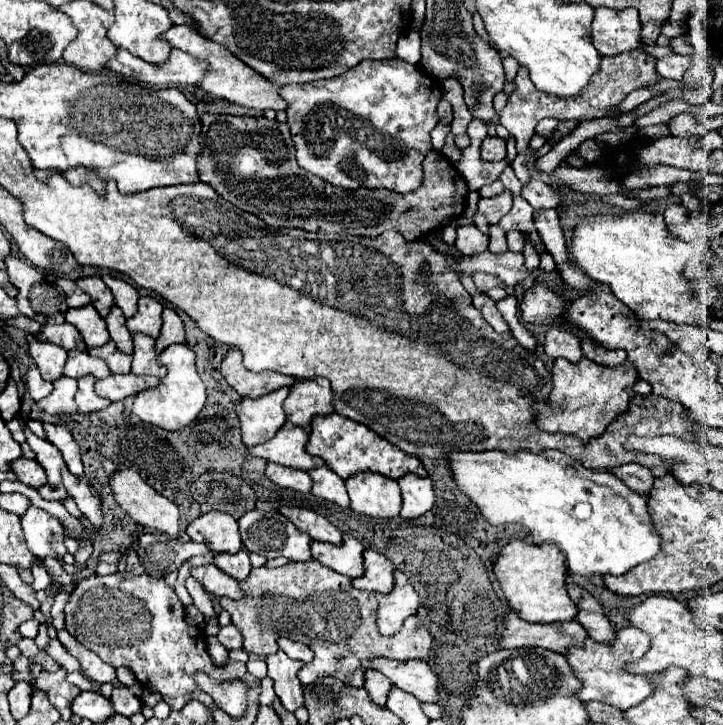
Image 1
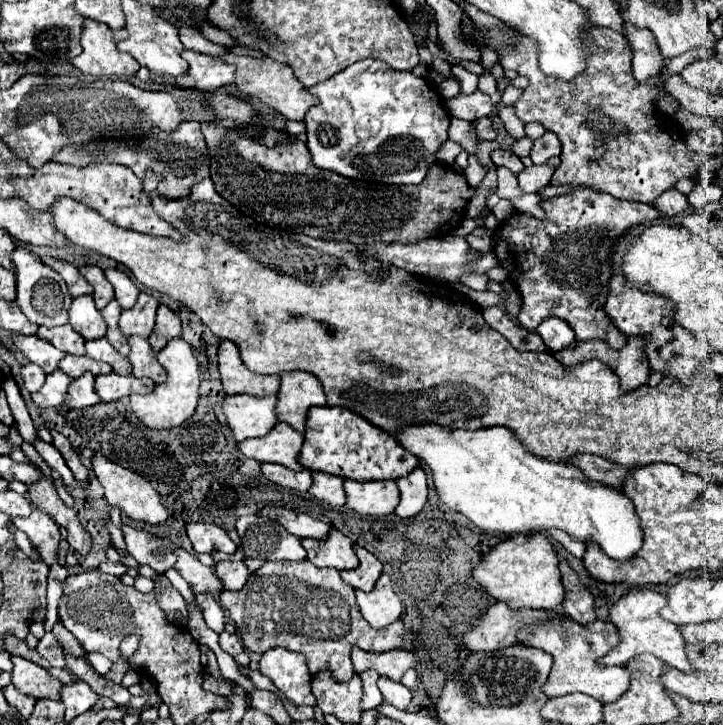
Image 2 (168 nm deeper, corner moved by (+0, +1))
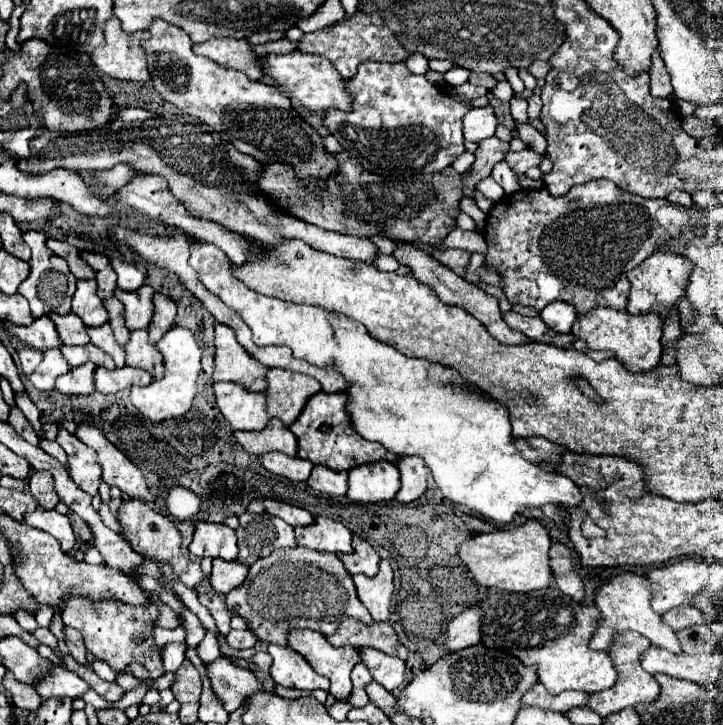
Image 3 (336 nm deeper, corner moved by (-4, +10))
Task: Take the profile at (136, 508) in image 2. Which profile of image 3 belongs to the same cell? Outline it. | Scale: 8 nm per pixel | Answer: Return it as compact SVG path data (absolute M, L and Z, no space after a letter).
M81 423L77 429L77 437L97 451L97 461L103 469L103 481L109 487L119 487L131 499L147 503L157 501L157 495L149 491L141 469L133 465L113 443L109 443L97 427Z

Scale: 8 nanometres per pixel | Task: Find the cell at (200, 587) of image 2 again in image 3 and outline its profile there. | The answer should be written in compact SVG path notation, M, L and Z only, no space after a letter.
M131 499L131 501L127 501L127 503L119 509L119 521L121 521L121 527L123 527L125 539L129 541L129 545L131 545L137 553L145 553L145 555L151 557L151 559L171 563L171 565L173 565L173 571L179 575L179 579L181 579L187 587L191 587L191 589L195 589L195 587L203 581L205 575L203 575L203 571L201 571L201 565L199 565L197 561L191 561L191 557L187 557L187 555L181 553L181 541L183 541L183 539L181 539L179 529L175 527L175 523L173 523L169 517L153 511L153 509L151 509L147 503L143 503L143 501Z

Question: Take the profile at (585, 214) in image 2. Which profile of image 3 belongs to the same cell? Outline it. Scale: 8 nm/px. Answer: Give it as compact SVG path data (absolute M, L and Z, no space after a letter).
M605 179L575 185L561 197L553 197L547 189L521 189L519 193L505 195L489 211L485 231L485 261L499 271L509 303L521 303L543 311L543 307L547 307L551 301L567 301L581 315L597 307L625 311L629 293L627 271L655 253L663 241L669 241L671 237L677 237L691 227L703 225L705 215L707 211L697 205L687 209L683 205L669 203L667 199L639 197L617 189L613 181Z

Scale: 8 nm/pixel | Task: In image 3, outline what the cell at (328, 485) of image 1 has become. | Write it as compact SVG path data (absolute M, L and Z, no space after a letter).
M313 467L313 473L307 485L327 495L345 495L347 493L347 473L333 471L327 467Z

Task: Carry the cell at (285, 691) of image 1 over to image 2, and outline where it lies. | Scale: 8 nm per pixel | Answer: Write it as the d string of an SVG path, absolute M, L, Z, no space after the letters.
M283 648L267 650L259 660L259 672L285 692L293 704L315 706L315 696L311 692L313 676L307 670L303 654Z

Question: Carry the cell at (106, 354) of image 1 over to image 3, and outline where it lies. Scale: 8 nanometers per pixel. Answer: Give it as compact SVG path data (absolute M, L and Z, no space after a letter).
M105 323L101 327L87 327L87 333L89 333L93 345L97 345L99 349L103 349L105 353L109 353L113 357L117 367L125 367L125 349L115 341L109 323Z

